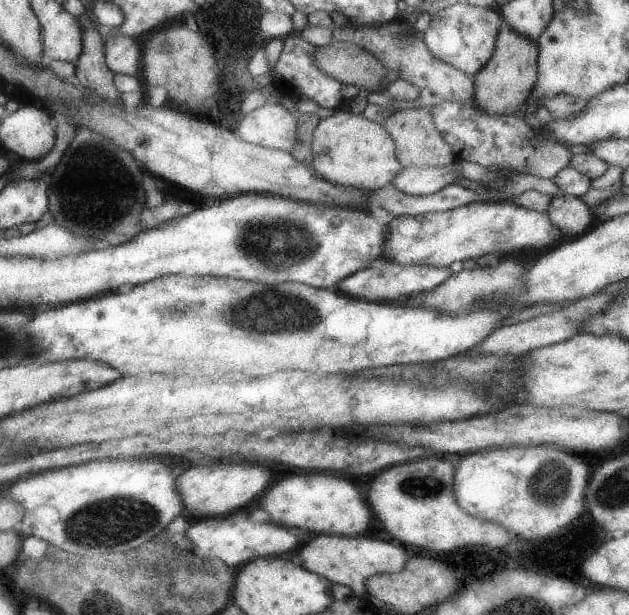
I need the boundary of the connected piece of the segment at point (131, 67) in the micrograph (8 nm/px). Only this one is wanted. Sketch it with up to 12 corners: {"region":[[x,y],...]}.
{"region":[[112,35],[103,52],[108,69],[141,76],[137,38]]}

